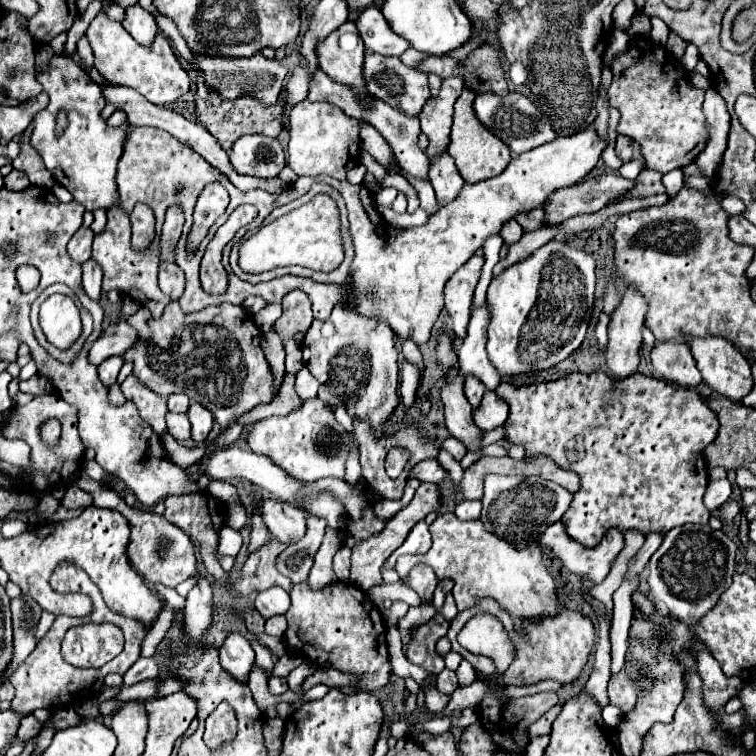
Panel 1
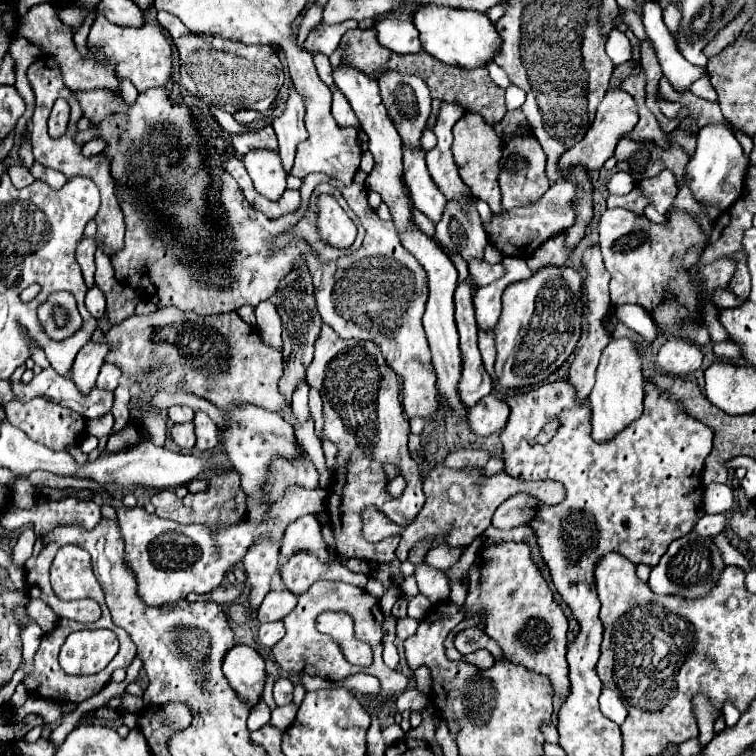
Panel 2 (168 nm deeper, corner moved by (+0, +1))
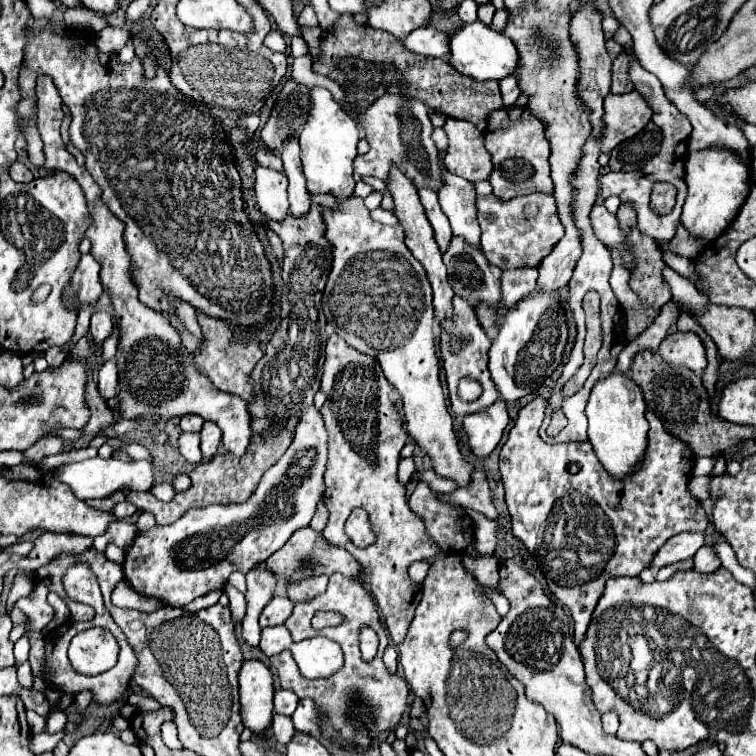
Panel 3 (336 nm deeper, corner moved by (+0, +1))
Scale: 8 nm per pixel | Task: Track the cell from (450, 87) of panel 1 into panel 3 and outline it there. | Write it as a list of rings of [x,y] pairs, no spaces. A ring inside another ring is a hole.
[[[441,155],[441,175],[445,177],[445,185],[441,187],[439,203],[443,213],[449,217],[453,227],[453,235],[463,235],[465,241],[479,247],[479,223],[477,223],[477,195],[473,183],[461,179],[447,171],[443,155]]]

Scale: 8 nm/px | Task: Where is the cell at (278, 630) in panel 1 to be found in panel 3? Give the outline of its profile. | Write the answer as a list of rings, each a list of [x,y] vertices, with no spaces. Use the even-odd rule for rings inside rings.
[[[285,625],[265,627],[265,629],[261,631],[261,643],[259,643],[259,647],[261,647],[261,651],[263,651],[267,657],[277,655],[277,653],[289,649],[291,643],[293,643],[293,641],[291,641],[291,635],[289,635],[289,631],[287,631]]]

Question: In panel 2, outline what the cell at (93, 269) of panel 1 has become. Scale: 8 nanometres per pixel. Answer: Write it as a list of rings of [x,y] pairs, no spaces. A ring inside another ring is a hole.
[[[97,285],[87,291],[85,305],[87,305],[89,313],[91,313],[95,319],[101,319],[101,317],[105,315],[105,295],[97,289]]]

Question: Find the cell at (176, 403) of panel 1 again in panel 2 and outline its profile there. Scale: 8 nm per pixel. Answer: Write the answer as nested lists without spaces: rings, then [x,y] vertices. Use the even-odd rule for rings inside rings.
[[[171,407],[169,409],[169,419],[173,423],[187,423],[187,421],[193,421],[193,417],[195,417],[195,411],[189,407]]]

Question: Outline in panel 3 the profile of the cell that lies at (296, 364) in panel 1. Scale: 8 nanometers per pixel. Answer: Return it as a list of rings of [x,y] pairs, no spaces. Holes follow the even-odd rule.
[[[311,405],[301,415],[297,423],[293,443],[285,451],[285,455],[275,463],[269,473],[263,475],[253,497],[239,505],[209,505],[203,509],[189,509],[179,521],[171,525],[155,525],[147,531],[139,531],[133,543],[125,549],[125,581],[143,597],[159,599],[165,607],[183,607],[199,595],[205,595],[213,589],[221,589],[233,571],[247,573],[261,561],[267,561],[277,549],[281,549],[293,531],[309,525],[317,503],[323,499],[325,483],[323,471],[327,465],[327,431],[321,421],[321,411]]]

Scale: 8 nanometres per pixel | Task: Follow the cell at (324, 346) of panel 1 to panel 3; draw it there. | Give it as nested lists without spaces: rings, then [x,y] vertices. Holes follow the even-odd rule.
[[[335,333],[329,337],[321,377],[321,391],[327,393],[327,401],[321,407],[321,415],[329,433],[325,505],[331,515],[323,535],[329,543],[347,549],[361,563],[361,581],[367,583],[371,595],[375,595],[389,635],[399,645],[405,639],[407,627],[419,605],[413,604],[413,595],[421,587],[409,579],[409,565],[421,559],[441,557],[445,553],[433,545],[425,531],[425,521],[409,509],[405,485],[401,485],[397,477],[399,453],[409,435],[403,429],[397,405],[391,401],[391,393],[395,389],[379,367],[381,365],[377,365],[373,357],[365,357]],[[353,507],[367,509],[371,523],[375,525],[377,541],[369,549],[357,551],[345,535],[345,521]]]

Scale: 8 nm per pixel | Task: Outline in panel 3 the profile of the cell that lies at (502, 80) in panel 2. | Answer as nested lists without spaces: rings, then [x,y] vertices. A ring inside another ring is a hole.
[[[513,75],[508,76],[500,80],[498,83],[504,106],[511,107],[511,105],[514,105],[518,97],[521,95],[516,77]]]

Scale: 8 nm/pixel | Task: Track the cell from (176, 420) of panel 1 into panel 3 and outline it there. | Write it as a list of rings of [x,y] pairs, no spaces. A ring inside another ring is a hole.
[[[181,433],[179,435],[179,453],[189,463],[199,463],[203,459],[199,451],[199,433]]]

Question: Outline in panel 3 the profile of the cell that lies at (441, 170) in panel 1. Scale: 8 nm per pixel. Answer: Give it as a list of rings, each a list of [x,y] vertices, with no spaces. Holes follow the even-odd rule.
[[[451,237],[449,249],[443,253],[443,263],[447,265],[447,273],[449,273],[449,281],[453,285],[453,291],[459,297],[467,299],[469,305],[475,305],[477,301],[487,301],[489,305],[499,309],[501,269],[497,269],[497,265],[489,265],[489,261],[481,253],[481,249],[473,249],[473,245],[469,245],[467,241],[461,241],[461,237]]]

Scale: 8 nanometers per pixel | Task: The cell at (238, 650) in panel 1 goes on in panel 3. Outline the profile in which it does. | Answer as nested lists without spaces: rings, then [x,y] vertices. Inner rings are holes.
[[[257,659],[243,661],[239,671],[239,701],[245,727],[261,735],[273,719],[273,675]]]

